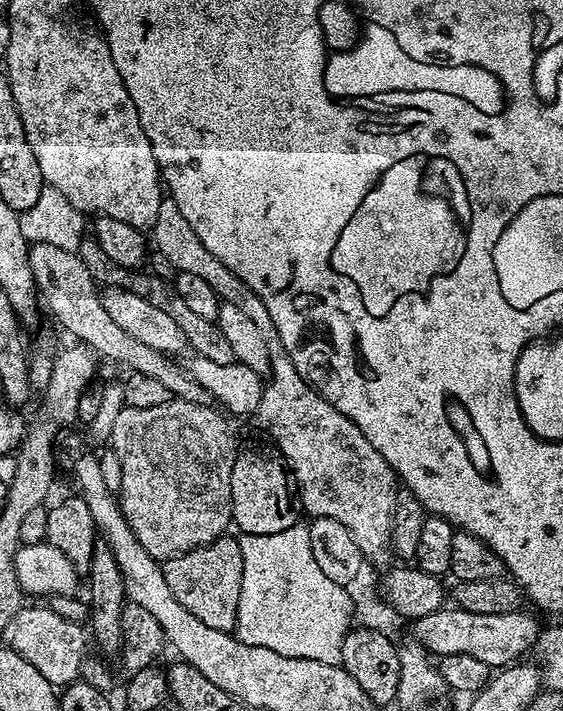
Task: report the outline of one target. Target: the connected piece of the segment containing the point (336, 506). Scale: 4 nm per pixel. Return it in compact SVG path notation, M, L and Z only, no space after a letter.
M170 198L161 199L158 218L154 218L150 229L150 240L155 251L161 252L177 272L195 274L210 282L223 303L238 306L238 310L242 310L242 314L246 314L246 318L251 318L254 326L262 330L272 367L254 417L255 423L260 423L261 430L272 435L271 443L292 469L303 511L305 508L312 518L321 516L342 522L342 526L350 530L354 542L358 542L358 550L369 565L386 563L390 557L396 513L396 471L389 466L386 458L382 458L382 454L378 454L378 450L374 450L374 446L370 446L366 434L362 434L362 430L358 430L346 414L334 410L326 398L319 396L306 383L304 375L296 369L286 352L286 346L282 346L274 318L270 318L270 310L266 310L262 298L258 298L258 294L254 294L254 290L250 290L250 286L246 286L246 282L242 282L230 266L218 262L218 258L202 246L190 222L186 222L182 210L178 210L178 202Z

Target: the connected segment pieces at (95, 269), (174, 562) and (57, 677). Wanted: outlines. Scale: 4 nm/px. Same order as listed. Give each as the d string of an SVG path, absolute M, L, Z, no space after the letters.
M94 238L82 240L78 255L82 258L82 262L86 262L86 270L90 270L97 285L130 290L130 294L138 294L138 298L146 298L146 302L150 302L150 306L158 306L158 310L166 310L166 314L170 314L170 318L174 318L174 322L178 324L182 334L186 336L188 348L195 355L210 358L210 362L218 362L218 366L237 363L234 350L230 350L230 342L226 342L226 337L223 336L219 323L216 320L207 320L194 314L194 310L190 310L190 306L186 306L184 300L174 298L169 281L153 276L144 270L119 268L117 264L110 262L110 258L106 258L102 246L98 246L98 242Z
M235 535L219 536L206 546L163 561L162 567L174 598L178 598L194 618L206 622L206 626L214 626L214 630L232 632L235 629L238 598L242 594L242 550Z
M21 607L14 618L2 629L3 643L10 650L17 651L22 658L26 658L53 686L67 686L77 683L81 679L82 669L85 667L84 655L90 648L90 636L80 624L67 620L60 612L52 608Z

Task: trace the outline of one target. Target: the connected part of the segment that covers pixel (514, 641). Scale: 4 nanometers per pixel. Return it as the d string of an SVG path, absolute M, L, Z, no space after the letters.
M445 606L434 610L434 614L426 614L415 621L415 639L431 654L439 658L446 654L471 654L486 662L493 670L507 668L519 661L524 651L535 645L542 631L539 624L527 610L510 614L470 614L455 606Z

